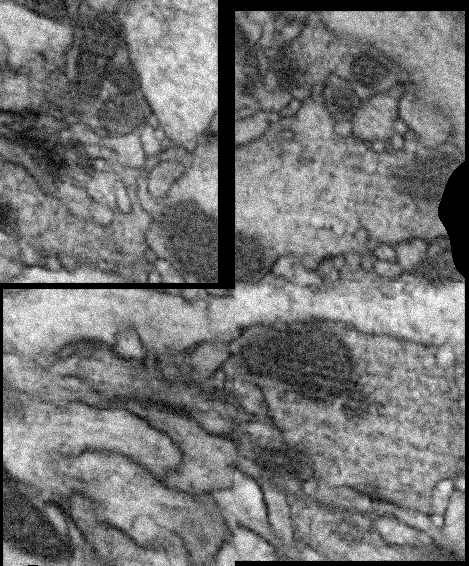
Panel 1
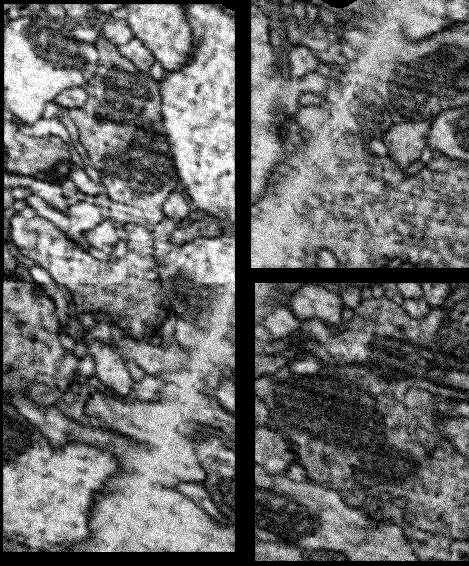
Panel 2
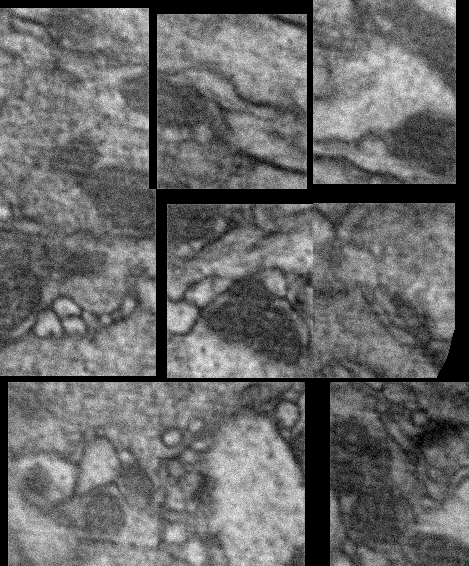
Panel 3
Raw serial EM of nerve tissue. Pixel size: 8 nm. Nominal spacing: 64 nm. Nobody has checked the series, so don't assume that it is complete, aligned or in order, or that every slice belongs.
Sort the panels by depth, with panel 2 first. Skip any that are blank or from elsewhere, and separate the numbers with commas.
2, 3, 1

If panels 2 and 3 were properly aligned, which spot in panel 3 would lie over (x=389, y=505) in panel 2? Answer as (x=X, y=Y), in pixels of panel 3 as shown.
(x=59, y=118)

